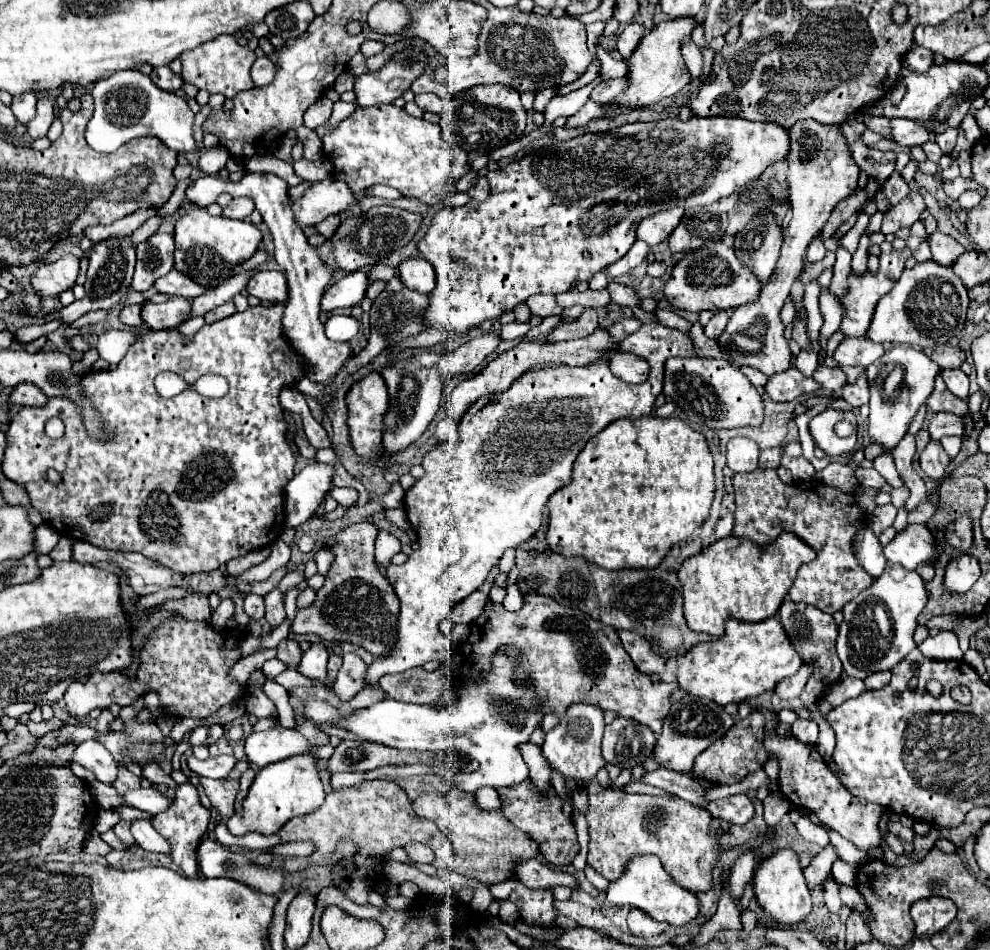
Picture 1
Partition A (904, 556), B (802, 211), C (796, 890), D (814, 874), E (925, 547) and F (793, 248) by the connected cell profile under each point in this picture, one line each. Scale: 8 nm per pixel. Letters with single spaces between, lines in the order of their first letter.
A E
B F
C
D

